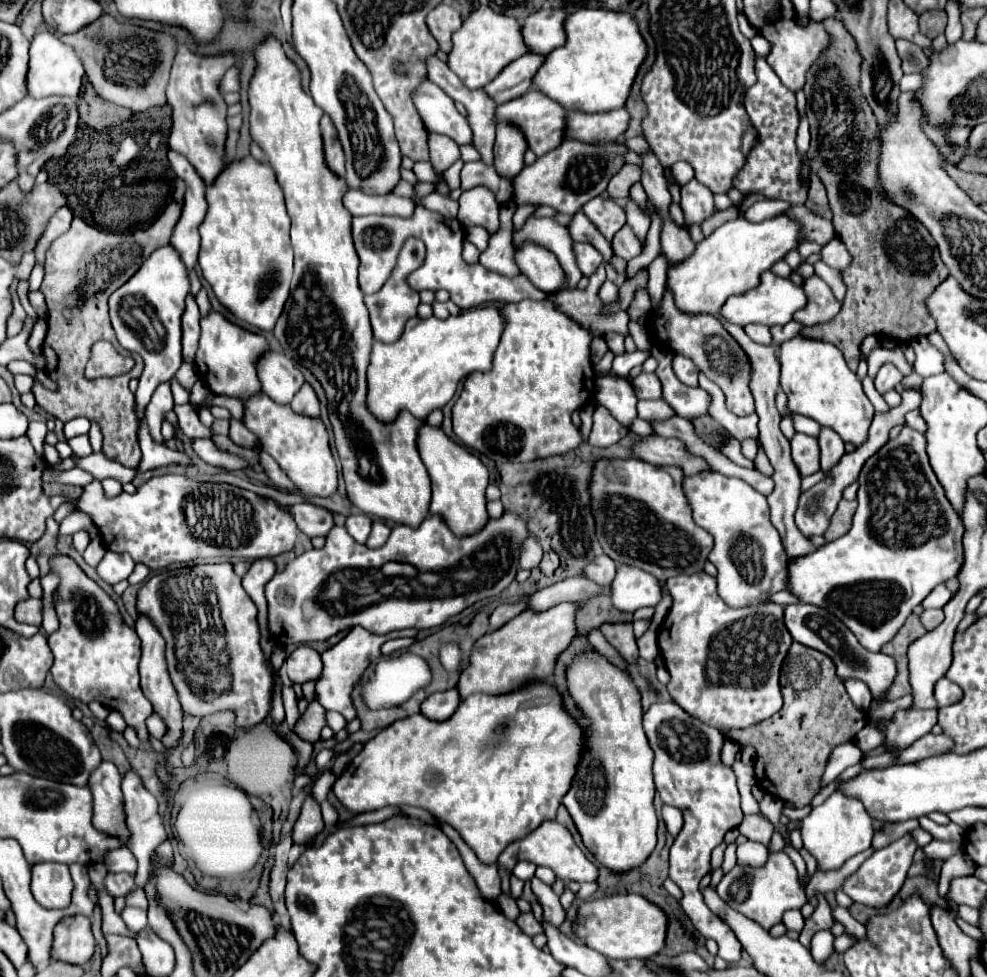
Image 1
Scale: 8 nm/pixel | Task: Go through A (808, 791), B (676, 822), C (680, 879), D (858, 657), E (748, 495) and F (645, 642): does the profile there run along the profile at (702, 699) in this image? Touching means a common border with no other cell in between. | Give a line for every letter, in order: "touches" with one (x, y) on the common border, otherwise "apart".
A: touches (781, 694)
B: apart
C: touches (697, 717)
D: touches (786, 625)
E: touches (729, 603)
F: touches (657, 643)

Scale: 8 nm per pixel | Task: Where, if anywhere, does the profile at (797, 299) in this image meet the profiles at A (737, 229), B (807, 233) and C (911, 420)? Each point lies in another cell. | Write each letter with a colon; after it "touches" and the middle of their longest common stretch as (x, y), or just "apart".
A: touches (742, 293)
B: apart
C: apart

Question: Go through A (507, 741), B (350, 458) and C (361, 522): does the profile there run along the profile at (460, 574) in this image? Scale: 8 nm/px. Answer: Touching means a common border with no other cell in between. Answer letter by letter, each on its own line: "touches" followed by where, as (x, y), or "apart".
A: apart
B: touches (413, 527)
C: touches (352, 536)

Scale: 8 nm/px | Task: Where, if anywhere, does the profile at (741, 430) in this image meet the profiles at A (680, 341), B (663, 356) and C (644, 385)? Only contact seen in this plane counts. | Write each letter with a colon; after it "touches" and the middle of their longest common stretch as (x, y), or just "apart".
A: touches (724, 395)
B: touches (709, 394)
C: apart

